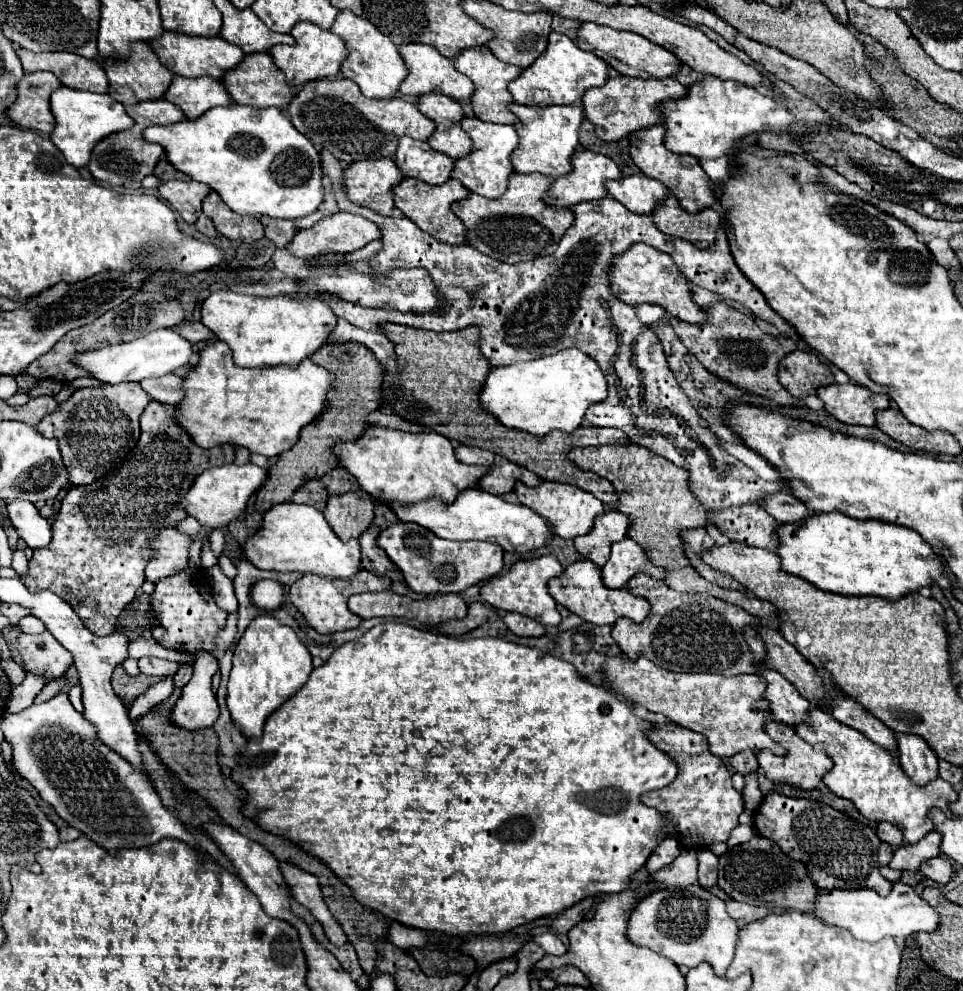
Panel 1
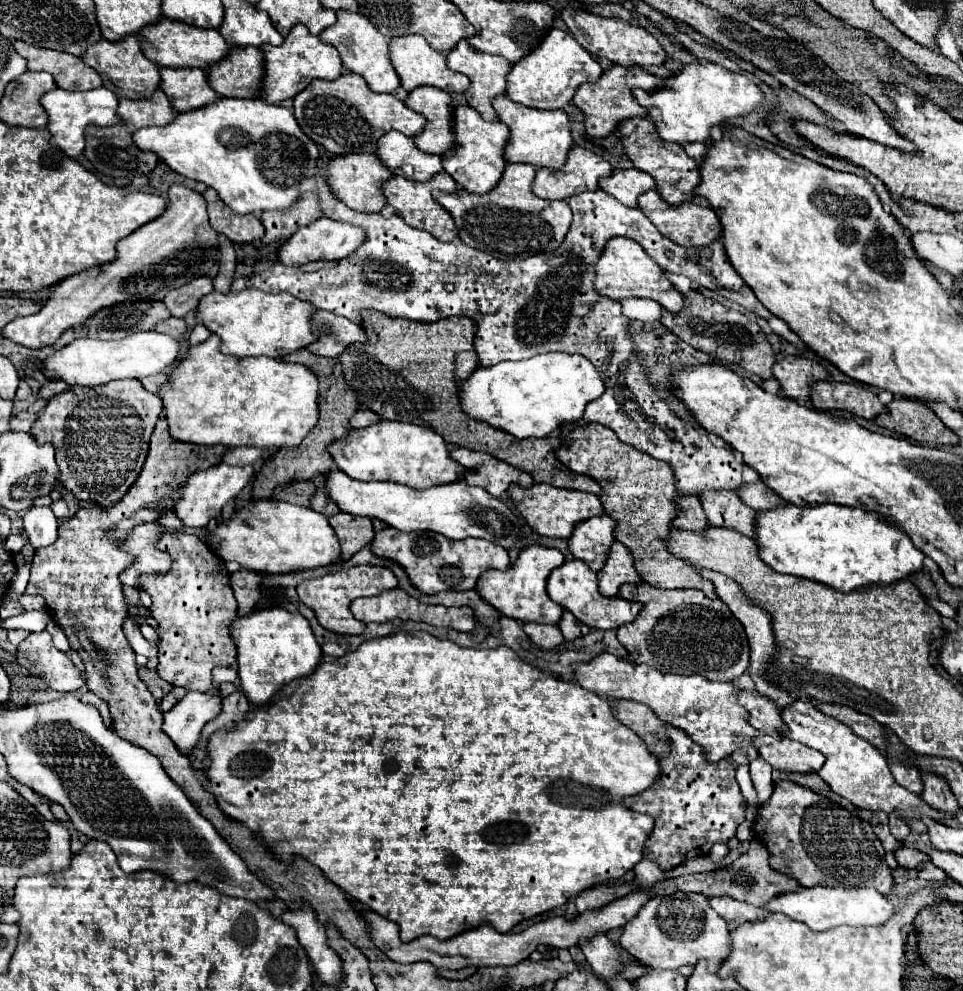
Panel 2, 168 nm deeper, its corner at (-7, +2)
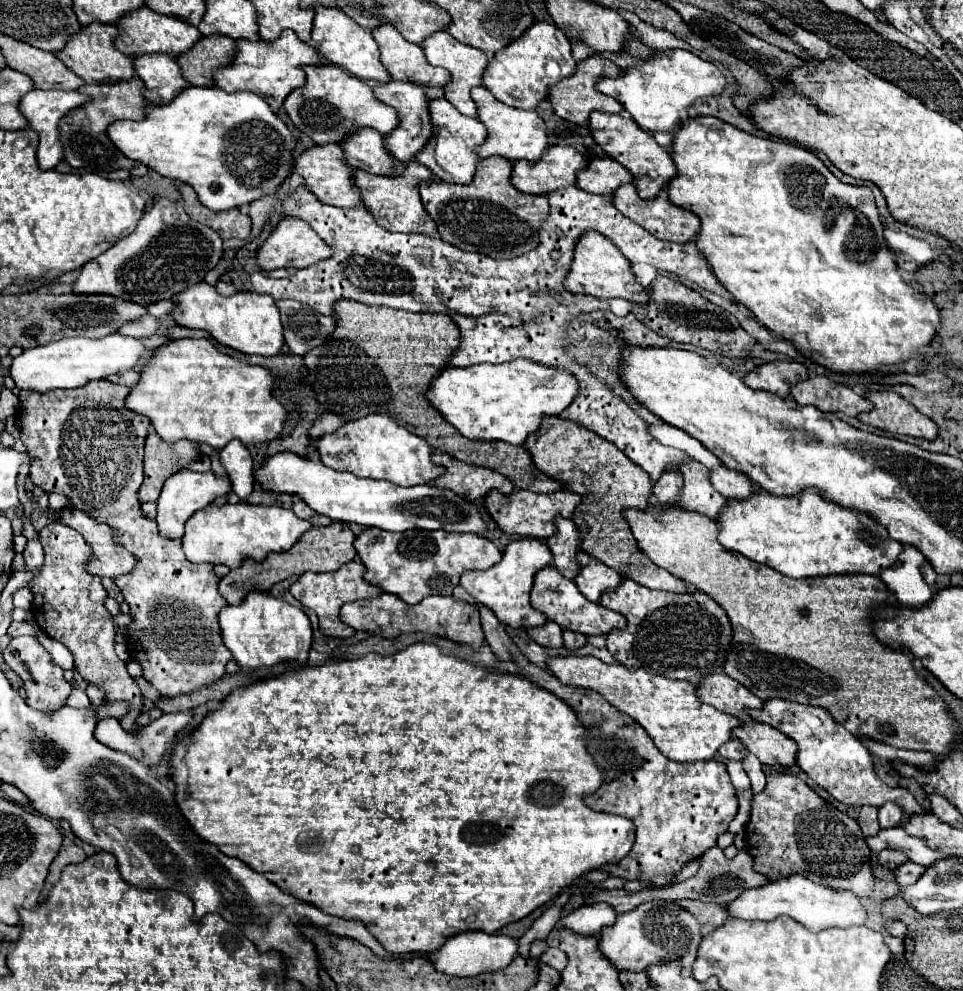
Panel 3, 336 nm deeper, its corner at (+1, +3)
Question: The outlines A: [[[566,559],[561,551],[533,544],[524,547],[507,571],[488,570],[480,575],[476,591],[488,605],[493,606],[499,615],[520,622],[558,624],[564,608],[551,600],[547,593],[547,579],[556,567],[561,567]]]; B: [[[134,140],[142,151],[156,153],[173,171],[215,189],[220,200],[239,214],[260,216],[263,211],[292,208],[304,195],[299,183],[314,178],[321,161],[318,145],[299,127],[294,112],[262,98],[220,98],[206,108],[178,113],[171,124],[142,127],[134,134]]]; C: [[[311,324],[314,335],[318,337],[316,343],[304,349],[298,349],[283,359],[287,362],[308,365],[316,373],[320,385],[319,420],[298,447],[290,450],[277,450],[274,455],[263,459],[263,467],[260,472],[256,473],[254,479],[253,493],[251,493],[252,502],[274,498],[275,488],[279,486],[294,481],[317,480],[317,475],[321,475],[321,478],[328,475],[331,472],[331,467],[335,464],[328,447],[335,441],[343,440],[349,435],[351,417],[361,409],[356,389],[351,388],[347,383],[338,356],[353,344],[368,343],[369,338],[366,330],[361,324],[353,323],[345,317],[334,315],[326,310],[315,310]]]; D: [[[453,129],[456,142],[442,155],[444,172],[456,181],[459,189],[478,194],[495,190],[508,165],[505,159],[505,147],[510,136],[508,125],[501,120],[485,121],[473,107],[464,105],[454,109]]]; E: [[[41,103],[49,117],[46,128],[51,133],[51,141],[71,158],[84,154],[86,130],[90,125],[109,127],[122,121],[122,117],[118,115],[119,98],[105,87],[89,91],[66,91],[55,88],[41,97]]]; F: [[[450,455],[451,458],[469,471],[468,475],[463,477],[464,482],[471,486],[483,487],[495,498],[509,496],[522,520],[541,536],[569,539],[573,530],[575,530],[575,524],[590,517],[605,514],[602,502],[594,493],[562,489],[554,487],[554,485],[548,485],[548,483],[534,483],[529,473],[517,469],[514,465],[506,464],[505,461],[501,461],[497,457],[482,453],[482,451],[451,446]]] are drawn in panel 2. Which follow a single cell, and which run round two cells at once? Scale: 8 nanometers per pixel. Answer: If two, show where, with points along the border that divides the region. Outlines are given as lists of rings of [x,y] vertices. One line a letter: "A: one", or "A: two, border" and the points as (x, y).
A: one
B: one
C: two, border (305, 348), (319, 355), (337, 357)
D: one
E: one
F: two, border (534, 483), (528, 487), (521, 487), (513, 483), (508, 488), (507, 495)

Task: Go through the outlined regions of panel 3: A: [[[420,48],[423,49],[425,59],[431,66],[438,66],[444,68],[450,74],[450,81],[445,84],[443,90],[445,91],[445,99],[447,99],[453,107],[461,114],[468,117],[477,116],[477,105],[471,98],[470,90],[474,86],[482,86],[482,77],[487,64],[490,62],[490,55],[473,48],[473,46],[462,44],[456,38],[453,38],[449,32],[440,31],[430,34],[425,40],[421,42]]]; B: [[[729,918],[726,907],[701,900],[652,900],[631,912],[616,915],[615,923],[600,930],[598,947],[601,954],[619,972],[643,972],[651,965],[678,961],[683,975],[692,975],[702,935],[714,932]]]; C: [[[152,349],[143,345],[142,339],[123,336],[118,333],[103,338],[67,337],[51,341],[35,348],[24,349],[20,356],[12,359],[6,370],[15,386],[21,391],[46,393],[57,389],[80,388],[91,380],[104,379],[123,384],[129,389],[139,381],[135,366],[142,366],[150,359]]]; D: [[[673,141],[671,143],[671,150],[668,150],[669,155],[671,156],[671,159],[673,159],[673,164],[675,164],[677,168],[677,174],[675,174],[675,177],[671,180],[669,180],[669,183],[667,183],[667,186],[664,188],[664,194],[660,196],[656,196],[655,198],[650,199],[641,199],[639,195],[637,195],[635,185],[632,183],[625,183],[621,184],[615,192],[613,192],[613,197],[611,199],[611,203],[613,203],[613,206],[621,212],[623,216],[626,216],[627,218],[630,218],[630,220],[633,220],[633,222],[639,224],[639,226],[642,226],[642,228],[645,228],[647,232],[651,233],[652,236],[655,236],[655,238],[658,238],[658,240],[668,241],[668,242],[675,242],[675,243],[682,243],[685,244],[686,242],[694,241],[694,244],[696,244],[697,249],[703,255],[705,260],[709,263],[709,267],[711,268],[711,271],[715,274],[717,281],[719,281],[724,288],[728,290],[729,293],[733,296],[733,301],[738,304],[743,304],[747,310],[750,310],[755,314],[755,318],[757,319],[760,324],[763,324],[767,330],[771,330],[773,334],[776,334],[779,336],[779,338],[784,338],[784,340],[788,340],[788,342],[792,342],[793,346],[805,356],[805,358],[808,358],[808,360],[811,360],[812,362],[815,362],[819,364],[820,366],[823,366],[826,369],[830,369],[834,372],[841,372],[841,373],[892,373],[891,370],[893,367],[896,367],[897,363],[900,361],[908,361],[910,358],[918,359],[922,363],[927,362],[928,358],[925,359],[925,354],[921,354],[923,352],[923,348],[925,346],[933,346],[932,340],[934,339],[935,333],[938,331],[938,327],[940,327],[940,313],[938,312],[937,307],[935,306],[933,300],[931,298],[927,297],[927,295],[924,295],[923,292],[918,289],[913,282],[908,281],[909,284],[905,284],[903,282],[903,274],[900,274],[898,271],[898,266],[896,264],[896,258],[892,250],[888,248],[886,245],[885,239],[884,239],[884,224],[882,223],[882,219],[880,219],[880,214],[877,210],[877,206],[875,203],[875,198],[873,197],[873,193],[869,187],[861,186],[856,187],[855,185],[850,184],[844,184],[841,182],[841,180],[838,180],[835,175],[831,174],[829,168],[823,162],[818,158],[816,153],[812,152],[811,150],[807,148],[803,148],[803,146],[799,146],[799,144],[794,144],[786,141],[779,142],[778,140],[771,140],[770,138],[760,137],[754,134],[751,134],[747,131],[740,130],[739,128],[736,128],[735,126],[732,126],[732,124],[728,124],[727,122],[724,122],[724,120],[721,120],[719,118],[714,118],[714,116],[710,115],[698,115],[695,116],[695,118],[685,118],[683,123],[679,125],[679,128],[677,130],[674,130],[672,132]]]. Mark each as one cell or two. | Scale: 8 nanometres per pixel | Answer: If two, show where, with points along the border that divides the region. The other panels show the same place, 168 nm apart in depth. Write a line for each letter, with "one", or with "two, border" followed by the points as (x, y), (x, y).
A: one
B: two, border (675, 902), (694, 917), (702, 934)
C: two, border (132, 369), (122, 369), (115, 373), (110, 373), (103, 378)
D: two, border (664, 193), (672, 203), (690, 210), (698, 219), (699, 228), (693, 236), (694, 240)

